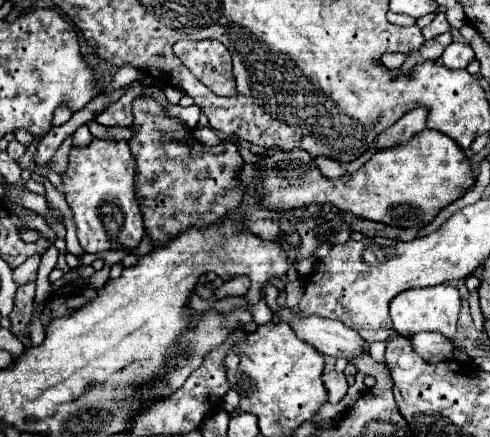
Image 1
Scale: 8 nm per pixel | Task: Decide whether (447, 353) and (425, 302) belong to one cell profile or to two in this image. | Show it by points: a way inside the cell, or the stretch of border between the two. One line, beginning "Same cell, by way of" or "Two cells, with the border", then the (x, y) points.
Two cells, with the border (410, 337), (422, 332), (439, 332), (443, 335), (446, 335), (450, 340), (454, 340)

